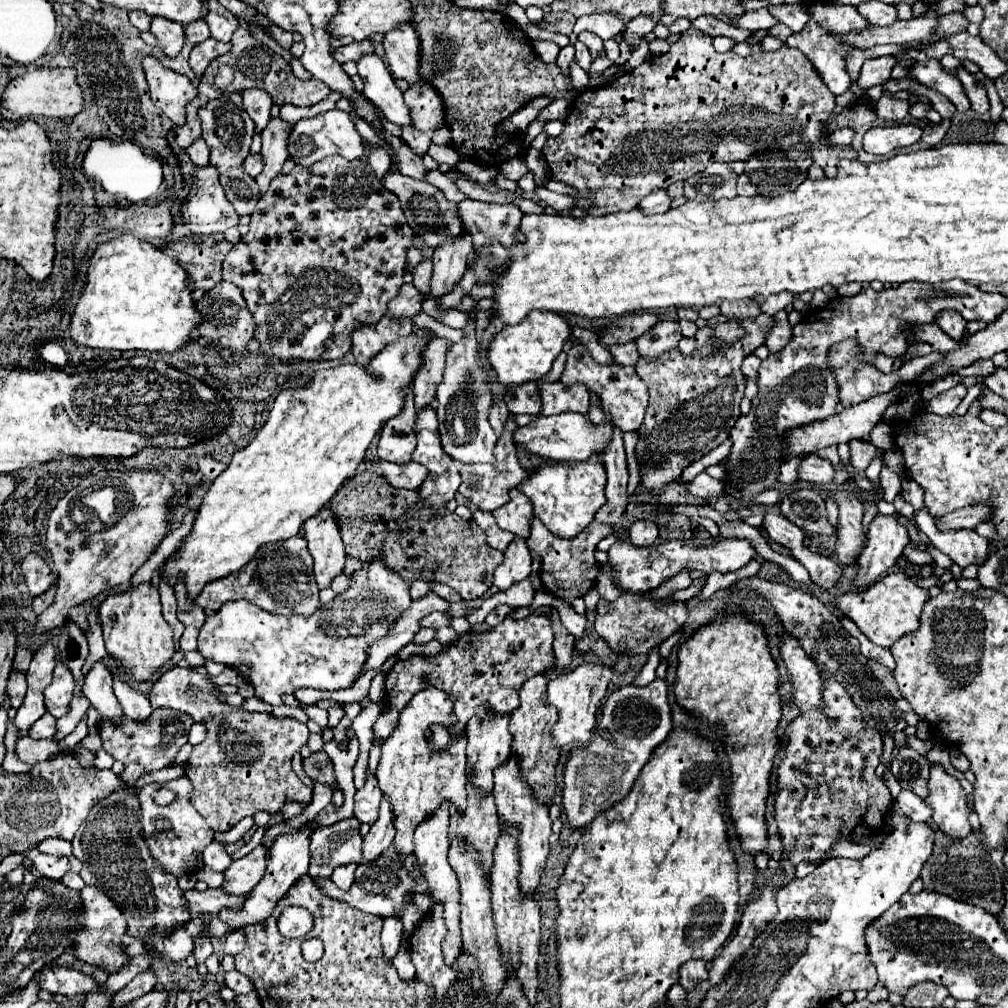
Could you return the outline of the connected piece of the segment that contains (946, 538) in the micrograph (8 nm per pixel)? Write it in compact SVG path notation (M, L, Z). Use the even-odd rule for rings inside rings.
M927 507L915 511L913 515L915 525L921 533L929 537L929 541L949 555L959 567L967 567L971 563L981 565L987 559L987 547L989 541L979 537L973 529L953 529L953 531L941 531L937 527L937 517L929 513Z

